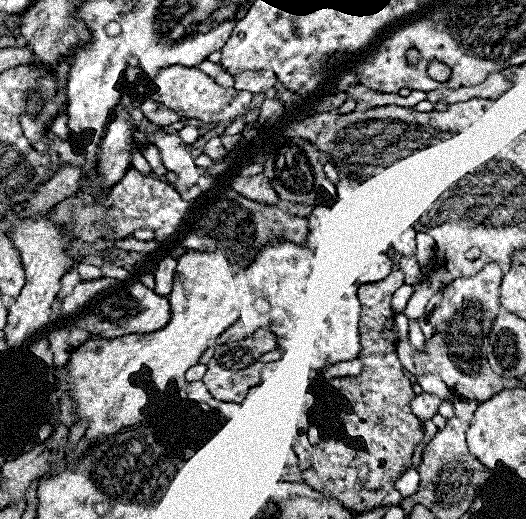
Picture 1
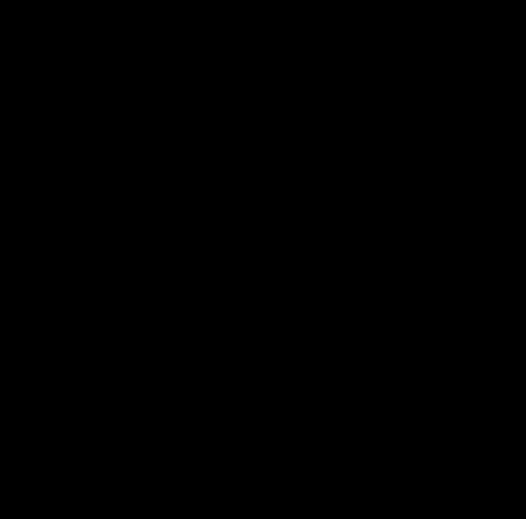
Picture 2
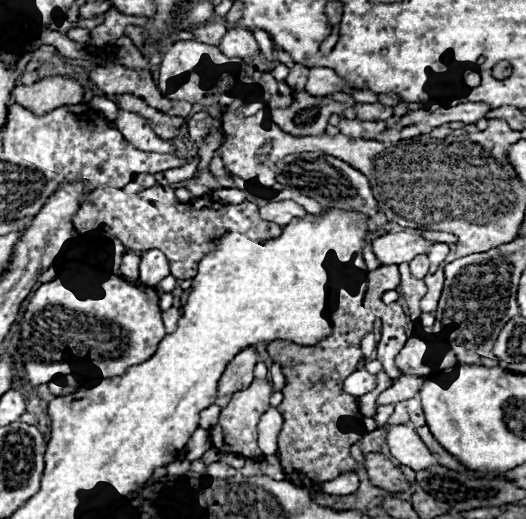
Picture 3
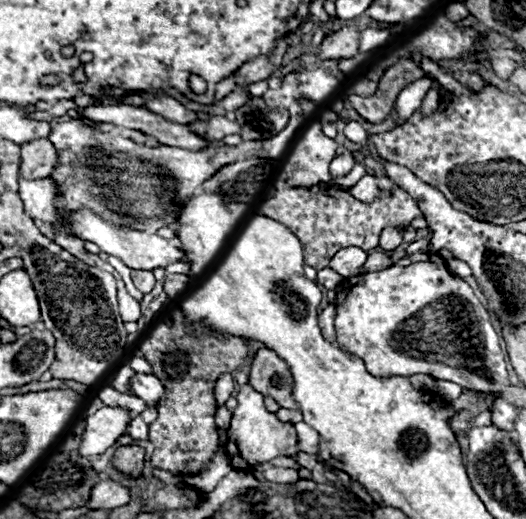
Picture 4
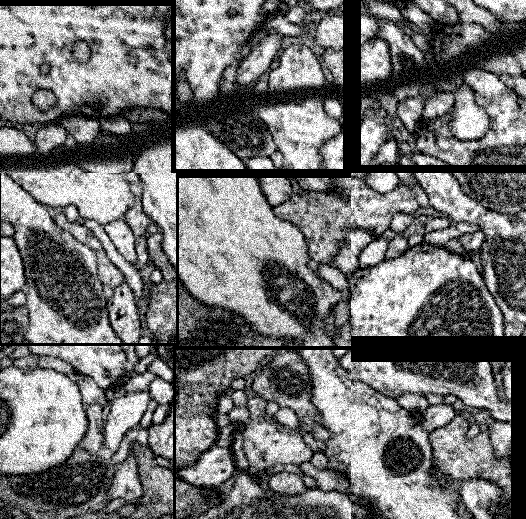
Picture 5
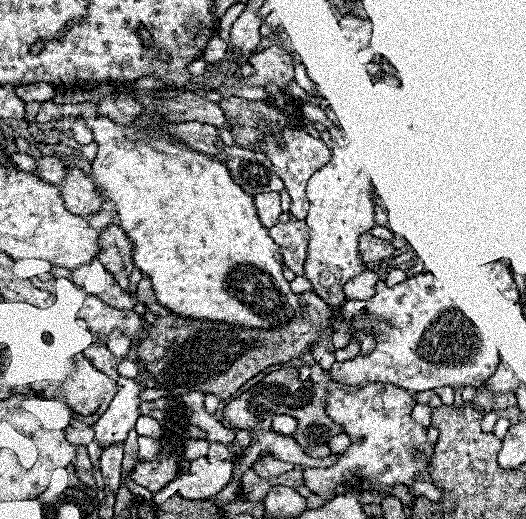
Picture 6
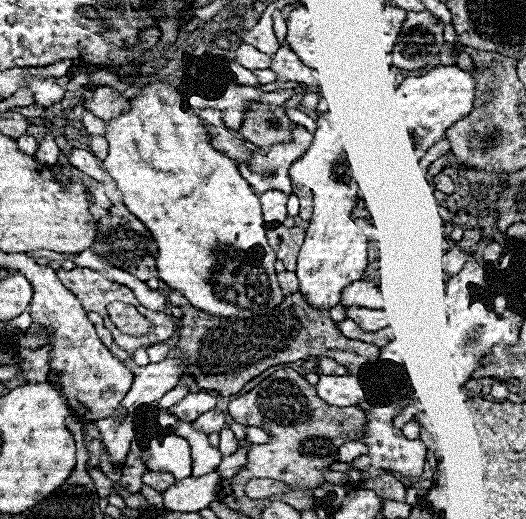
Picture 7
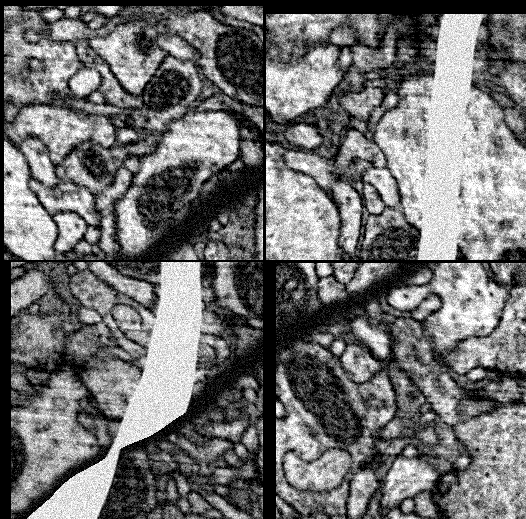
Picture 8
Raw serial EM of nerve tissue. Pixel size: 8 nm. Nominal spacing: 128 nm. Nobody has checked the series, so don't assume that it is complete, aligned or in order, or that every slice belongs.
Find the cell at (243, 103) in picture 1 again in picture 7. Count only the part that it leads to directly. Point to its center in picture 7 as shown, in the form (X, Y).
(306, 33)

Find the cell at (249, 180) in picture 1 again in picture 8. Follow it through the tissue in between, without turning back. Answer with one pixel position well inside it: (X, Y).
(72, 228)

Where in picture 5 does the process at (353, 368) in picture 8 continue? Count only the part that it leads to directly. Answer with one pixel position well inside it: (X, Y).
(388, 304)

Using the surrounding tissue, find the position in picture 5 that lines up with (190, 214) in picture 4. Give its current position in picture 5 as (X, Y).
(158, 169)

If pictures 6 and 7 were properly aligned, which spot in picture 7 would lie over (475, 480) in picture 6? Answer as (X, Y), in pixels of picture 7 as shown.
(513, 476)

